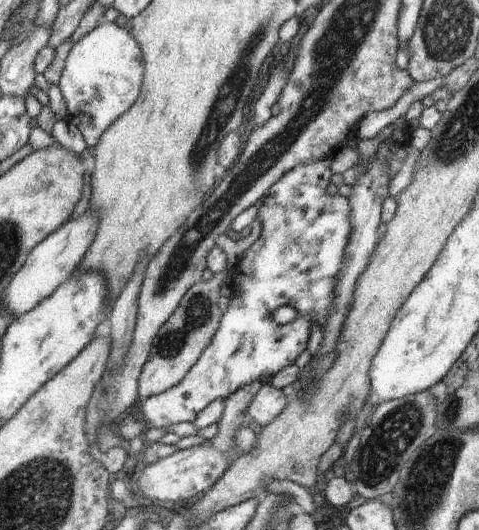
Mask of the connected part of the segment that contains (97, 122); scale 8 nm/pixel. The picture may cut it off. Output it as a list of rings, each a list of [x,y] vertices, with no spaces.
[[[103,20],[85,34],[82,40],[72,45],[58,86],[64,97],[64,110],[68,113],[65,119],[79,129],[87,146],[96,146],[103,132],[137,101],[144,69],[142,51],[128,26],[122,28],[115,22]]]

